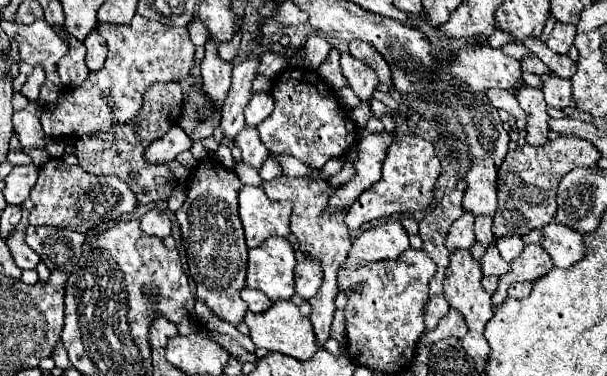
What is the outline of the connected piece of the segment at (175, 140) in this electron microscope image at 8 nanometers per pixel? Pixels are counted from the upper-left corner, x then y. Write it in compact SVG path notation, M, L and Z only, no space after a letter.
M175 124L173 128L169 128L167 134L163 134L161 138L153 140L153 144L149 144L149 148L145 150L145 162L149 166L167 164L175 160L175 156L181 154L183 150L189 150L191 144L193 142L185 134L185 130L179 124Z

